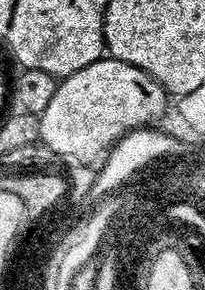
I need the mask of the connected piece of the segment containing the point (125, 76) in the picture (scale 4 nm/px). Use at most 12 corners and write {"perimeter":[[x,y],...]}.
{"perimeter":[[102,57],[65,75],[39,142],[96,165],[170,99],[142,69]]}

